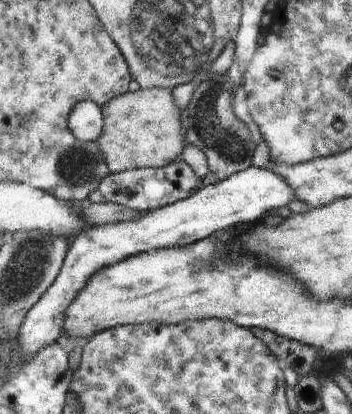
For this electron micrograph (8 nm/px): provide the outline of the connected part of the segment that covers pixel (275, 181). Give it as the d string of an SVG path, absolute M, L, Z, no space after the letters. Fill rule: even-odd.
M249 166L215 184L201 186L187 199L176 201L156 210L141 213L141 217L121 223L107 223L91 226L75 237L68 249L60 275L51 285L39 303L28 312L17 339L17 357L29 361L41 353L41 349L57 344L57 339L64 334L66 312L76 297L84 291L85 285L93 276L109 265L117 265L129 257L167 249L187 247L206 237L213 237L217 231L225 231L237 225L257 224L262 222L271 209L287 207L295 198L289 183L267 168Z

